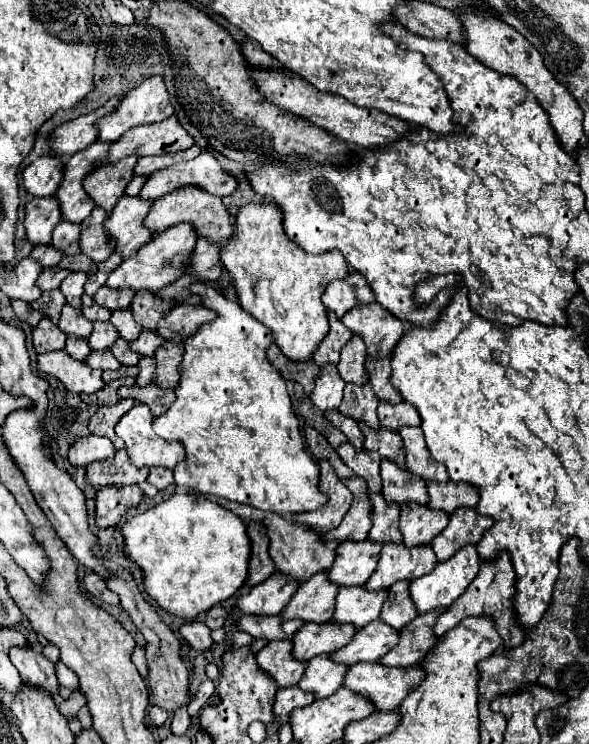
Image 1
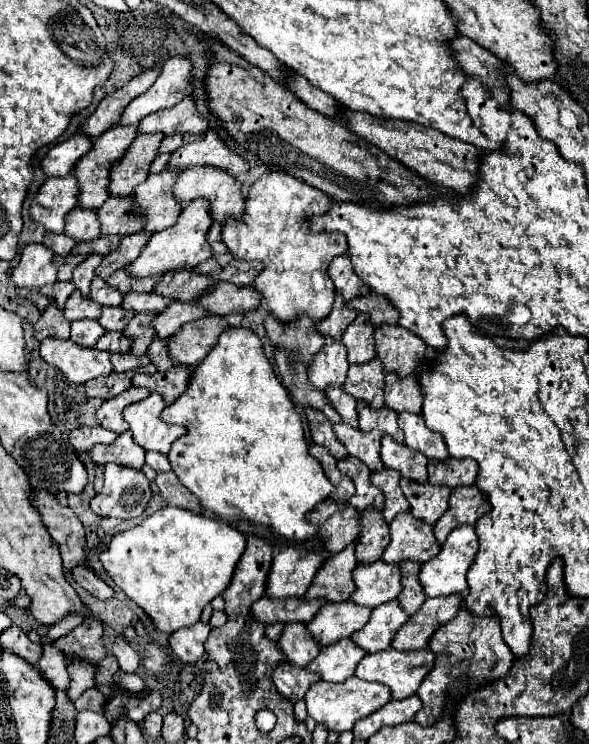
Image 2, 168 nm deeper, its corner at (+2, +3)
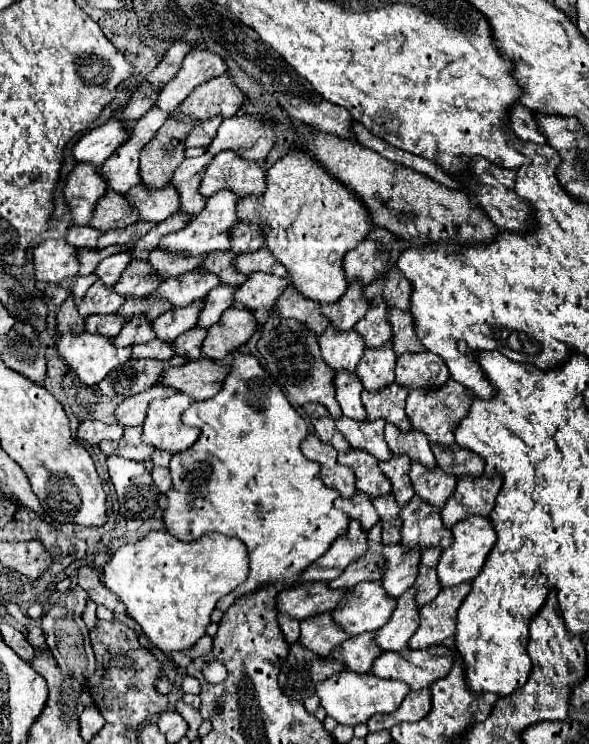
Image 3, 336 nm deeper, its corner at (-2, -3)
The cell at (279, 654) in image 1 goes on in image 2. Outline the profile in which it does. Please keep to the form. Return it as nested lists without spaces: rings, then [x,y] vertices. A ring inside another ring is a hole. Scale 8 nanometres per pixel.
[[[287,623],[279,639],[279,647],[285,653],[285,659],[299,667],[307,667],[307,663],[313,661],[321,649],[305,623]]]

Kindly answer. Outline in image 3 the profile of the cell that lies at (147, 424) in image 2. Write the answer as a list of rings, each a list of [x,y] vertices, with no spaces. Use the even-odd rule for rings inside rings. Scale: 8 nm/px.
[[[183,393],[151,401],[143,423],[143,441],[167,453],[189,449],[201,433],[197,427],[187,427],[181,423],[181,413],[189,405],[191,401]]]

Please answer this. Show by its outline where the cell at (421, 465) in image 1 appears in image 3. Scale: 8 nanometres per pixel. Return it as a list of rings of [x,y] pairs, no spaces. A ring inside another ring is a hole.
[[[449,379],[441,389],[435,389],[433,393],[425,393],[421,389],[417,391],[411,391],[409,397],[407,397],[407,407],[405,407],[405,413],[411,421],[411,429],[413,431],[419,431],[419,433],[425,433],[429,443],[433,445],[453,445],[455,439],[453,439],[453,429],[455,429],[455,423],[465,417],[467,409],[469,409],[469,401],[471,397],[467,395],[467,389],[463,385],[459,385],[457,381]]]

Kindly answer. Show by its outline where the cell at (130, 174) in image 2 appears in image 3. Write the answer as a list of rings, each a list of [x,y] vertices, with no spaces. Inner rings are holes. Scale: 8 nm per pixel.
[[[165,121],[157,135],[141,149],[141,185],[157,189],[167,185],[177,165],[185,159],[185,137],[193,129],[193,123]]]

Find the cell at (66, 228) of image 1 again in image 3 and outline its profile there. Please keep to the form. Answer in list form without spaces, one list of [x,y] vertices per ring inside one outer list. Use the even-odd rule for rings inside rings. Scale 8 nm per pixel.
[[[107,191],[105,197],[101,197],[101,201],[97,201],[97,205],[93,209],[93,217],[87,225],[101,233],[107,233],[113,229],[129,227],[135,221],[137,221],[137,215],[129,209],[127,199],[123,195]]]

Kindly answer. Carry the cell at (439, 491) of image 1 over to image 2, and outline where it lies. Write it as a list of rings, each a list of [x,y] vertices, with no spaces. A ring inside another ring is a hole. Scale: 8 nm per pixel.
[[[429,459],[429,481],[433,485],[447,485],[455,489],[457,485],[473,485],[477,477],[477,463],[473,459],[453,459],[437,461]]]

